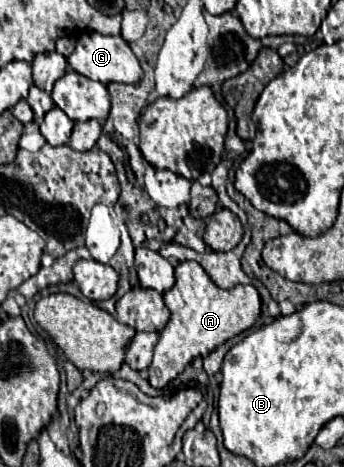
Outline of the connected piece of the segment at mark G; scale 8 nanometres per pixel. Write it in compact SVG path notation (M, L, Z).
M85 32L77 40L75 50L67 62L75 72L79 72L91 80L99 80L103 84L109 84L109 82L135 84L137 80L141 80L141 74L143 74L143 70L139 70L139 60L135 58L129 44L121 36L103 36L99 32Z

